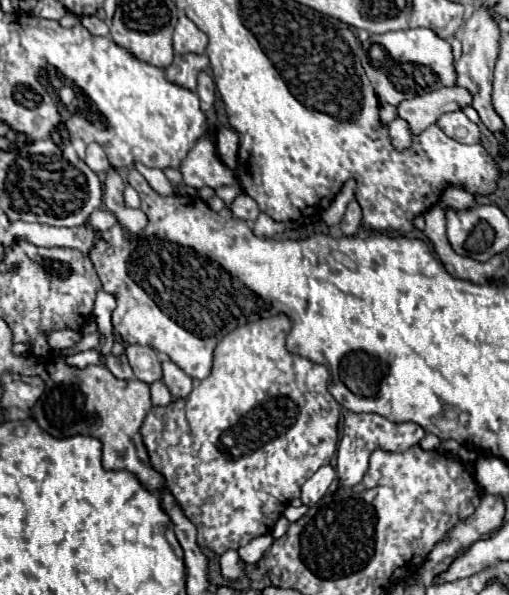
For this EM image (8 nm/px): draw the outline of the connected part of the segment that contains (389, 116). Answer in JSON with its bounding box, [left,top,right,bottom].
[379,103,395,127]

